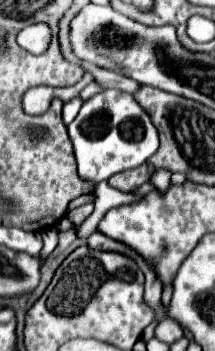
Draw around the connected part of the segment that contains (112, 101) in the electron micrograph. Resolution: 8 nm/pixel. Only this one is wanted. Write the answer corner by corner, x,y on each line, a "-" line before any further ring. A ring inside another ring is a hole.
117,88
103,90
83,102
77,118
67,126
67,132
75,148
79,176
95,184
107,180
111,174
137,168
159,148
159,134
149,114
141,108
133,94

